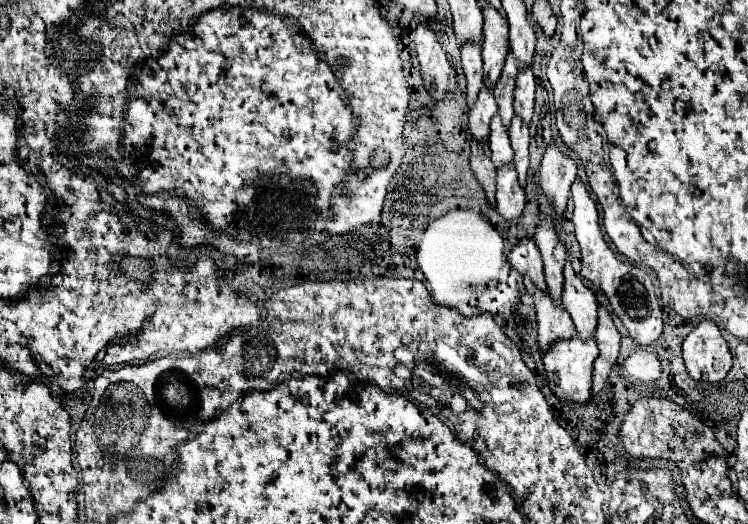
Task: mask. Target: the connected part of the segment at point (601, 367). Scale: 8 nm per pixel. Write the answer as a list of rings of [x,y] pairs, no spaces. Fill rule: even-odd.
[[[599,306],[599,324],[597,324],[597,332],[595,332],[595,340],[599,344],[599,356],[593,364],[593,386],[591,386],[591,394],[597,394],[607,378],[609,378],[609,370],[615,364],[617,356],[619,356],[619,342],[621,342],[621,334],[617,332],[611,314],[607,312],[605,306]]]

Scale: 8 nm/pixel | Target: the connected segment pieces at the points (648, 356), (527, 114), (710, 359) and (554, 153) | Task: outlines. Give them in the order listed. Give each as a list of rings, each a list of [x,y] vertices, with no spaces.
[[[635,350],[629,358],[625,358],[623,368],[637,380],[651,382],[657,380],[661,374],[661,362],[653,352],[647,350]]]
[[[527,66],[519,70],[515,86],[515,112],[527,122],[533,116],[533,98],[535,98],[535,78],[531,66]]]
[[[713,320],[699,322],[683,342],[683,358],[693,380],[719,382],[731,370],[731,350]]]
[[[549,144],[541,162],[541,188],[551,198],[551,204],[555,206],[557,214],[563,214],[567,206],[569,188],[575,176],[575,162],[567,154],[563,154],[555,144]]]

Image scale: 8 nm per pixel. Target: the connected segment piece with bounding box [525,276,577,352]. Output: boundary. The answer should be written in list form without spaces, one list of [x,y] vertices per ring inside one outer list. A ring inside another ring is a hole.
[[[525,276],[525,286],[529,290],[529,294],[533,296],[535,302],[535,310],[537,310],[537,342],[541,346],[543,352],[547,352],[549,344],[559,340],[559,338],[571,338],[575,336],[575,324],[569,316],[569,312],[565,310],[565,306],[557,304],[549,292],[537,288],[529,276]]]

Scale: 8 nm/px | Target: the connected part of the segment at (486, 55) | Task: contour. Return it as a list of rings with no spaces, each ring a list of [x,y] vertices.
[[[483,4],[483,18],[483,80],[493,88],[497,78],[501,76],[503,62],[509,50],[509,24],[495,8],[491,8],[491,4]]]

